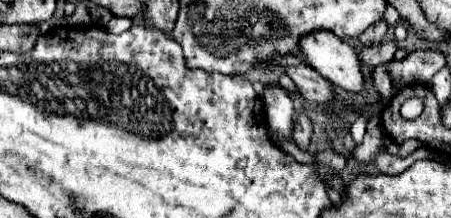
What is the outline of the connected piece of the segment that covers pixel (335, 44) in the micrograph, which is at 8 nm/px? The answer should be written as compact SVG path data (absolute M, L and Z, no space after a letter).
M328 31L308 33L300 39L300 53L306 63L332 85L346 91L362 91L360 63L352 47Z

